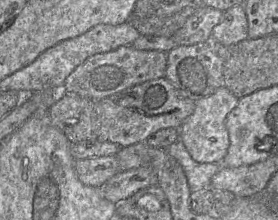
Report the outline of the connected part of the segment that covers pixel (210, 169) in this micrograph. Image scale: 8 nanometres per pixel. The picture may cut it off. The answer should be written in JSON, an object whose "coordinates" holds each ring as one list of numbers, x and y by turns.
{"coordinates":[[181,139,169,145,166,151,182,166,191,192,211,189,211,179,222,168,222,161,220,163,195,161]]}

